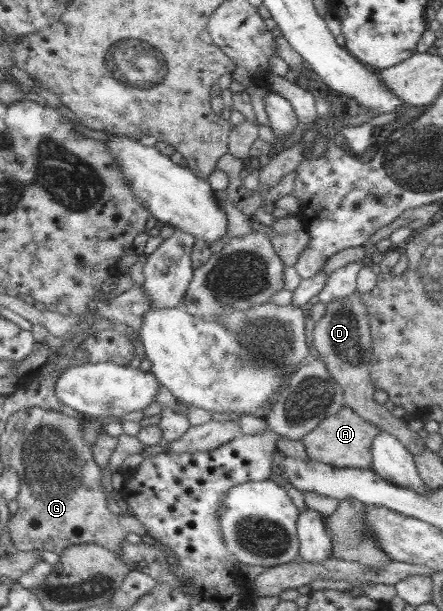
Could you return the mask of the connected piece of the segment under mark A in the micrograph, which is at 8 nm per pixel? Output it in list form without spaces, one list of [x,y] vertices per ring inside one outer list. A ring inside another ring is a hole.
[[[343,406],[336,414],[324,418],[301,441],[312,460],[340,468],[371,469],[371,444],[380,431],[378,426],[356,414],[350,407]]]

